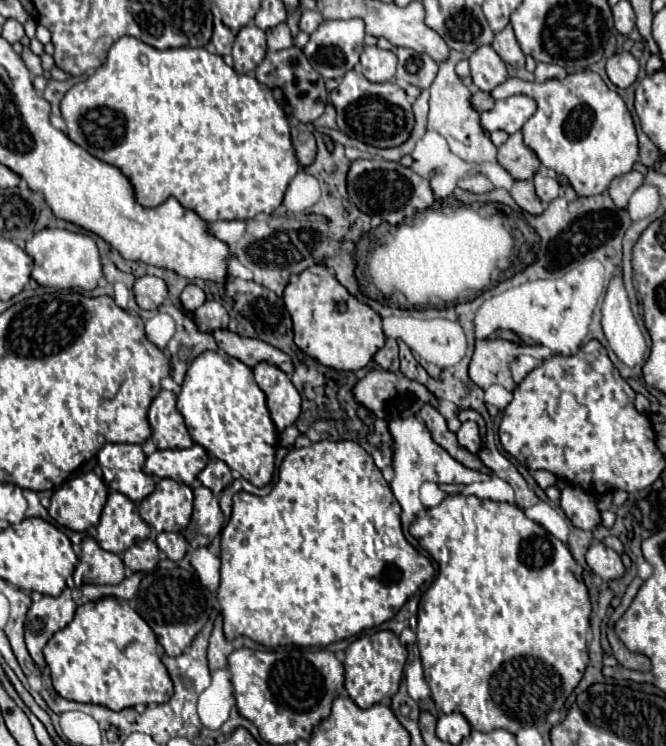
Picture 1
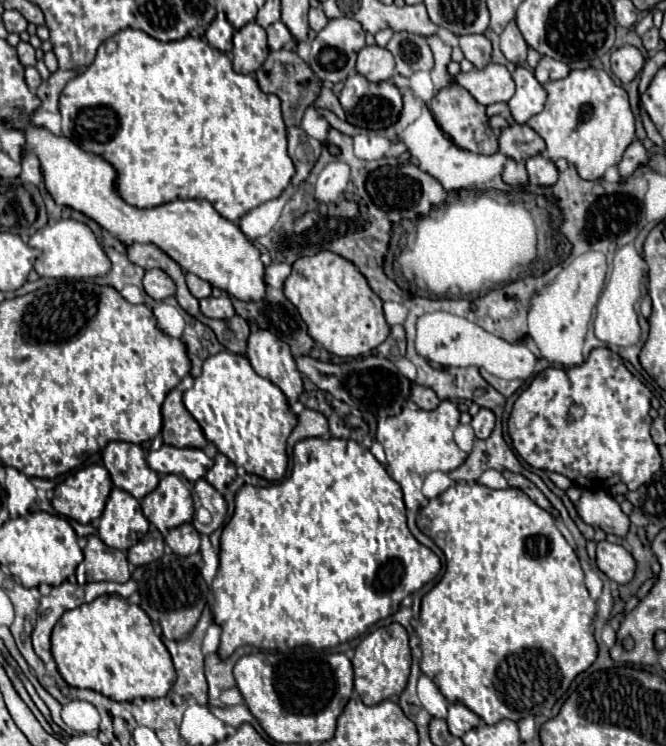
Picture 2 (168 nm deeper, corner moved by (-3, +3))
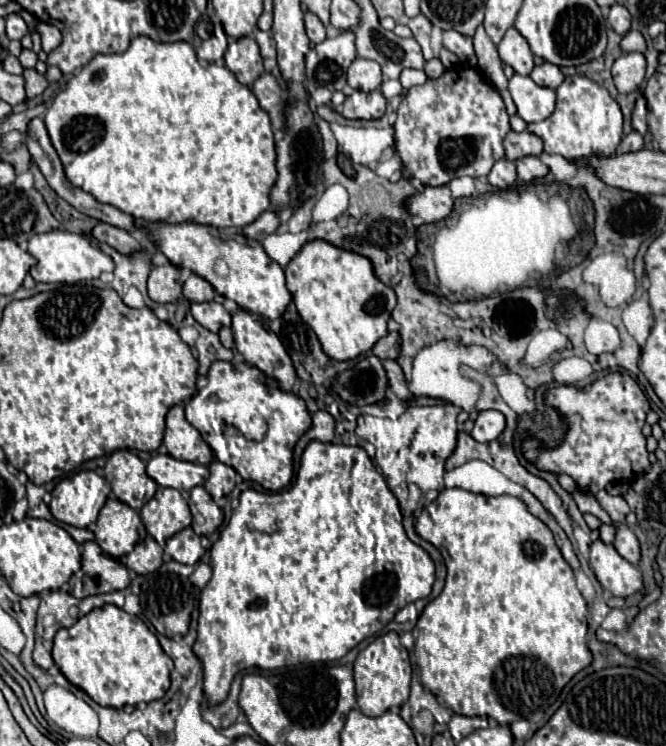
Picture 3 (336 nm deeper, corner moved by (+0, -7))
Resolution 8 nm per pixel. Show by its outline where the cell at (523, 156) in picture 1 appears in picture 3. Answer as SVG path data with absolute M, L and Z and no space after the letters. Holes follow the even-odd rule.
M509 132L505 136L505 158L519 160L523 156L539 156L543 152L543 140L531 132Z

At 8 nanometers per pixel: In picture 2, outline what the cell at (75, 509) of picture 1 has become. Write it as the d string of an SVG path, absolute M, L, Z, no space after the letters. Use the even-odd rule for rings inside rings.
M86 466L72 472L54 490L52 506L60 516L80 524L90 524L102 516L106 498L112 490L112 480L106 468Z

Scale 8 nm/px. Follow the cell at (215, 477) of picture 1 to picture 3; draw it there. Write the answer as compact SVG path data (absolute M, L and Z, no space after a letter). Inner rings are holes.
M213 460L209 464L209 480L205 482L205 490L217 501L227 496L237 482L237 472L227 464L221 464L219 460Z

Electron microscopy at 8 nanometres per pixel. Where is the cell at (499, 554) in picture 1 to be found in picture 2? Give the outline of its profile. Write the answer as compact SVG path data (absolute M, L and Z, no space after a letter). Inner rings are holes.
M458 482L450 486L444 494L430 500L416 518L418 528L434 540L434 544L444 552L446 556L446 572L442 580L422 598L420 608L420 620L416 626L416 634L420 638L422 648L422 660L420 670L424 676L428 676L444 694L448 702L460 702L468 706L474 714L478 714L486 724L496 724L498 720L522 720L528 716L538 716L544 710L552 710L554 704L566 694L572 680L588 670L592 662L596 660L598 646L594 642L594 626L592 618L596 614L596 602L590 598L586 586L584 586L584 572L580 568L578 556L574 548L566 542L566 538L560 534L560 530L554 524L554 518L550 512L536 506L522 490L518 488L506 488L506 490L490 490L482 484L466 484Z

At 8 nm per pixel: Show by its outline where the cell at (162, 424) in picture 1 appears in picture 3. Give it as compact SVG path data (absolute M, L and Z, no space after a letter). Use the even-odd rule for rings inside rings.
M173 406L167 414L167 430L165 430L165 448L173 458L199 462L203 466L213 462L213 450L201 438L199 430L193 428L183 412L183 406Z

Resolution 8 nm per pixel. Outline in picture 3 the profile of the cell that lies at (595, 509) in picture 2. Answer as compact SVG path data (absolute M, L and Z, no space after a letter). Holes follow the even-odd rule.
M615 524L617 526L617 536L615 536L615 548L617 552L629 560L631 564L639 564L641 560L641 546L639 546L639 540L637 536L633 534L633 530L627 526L627 524Z

